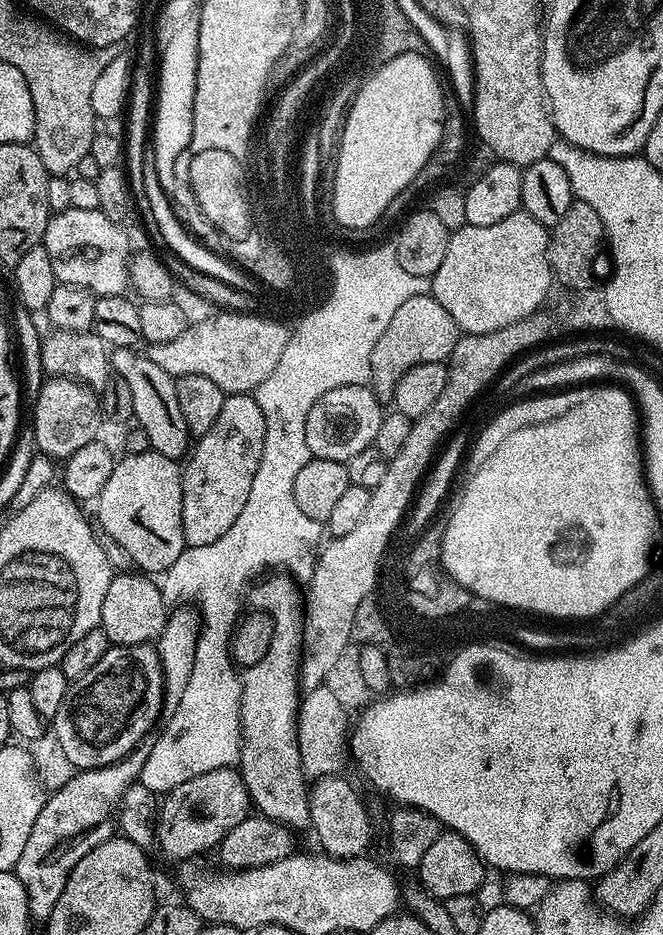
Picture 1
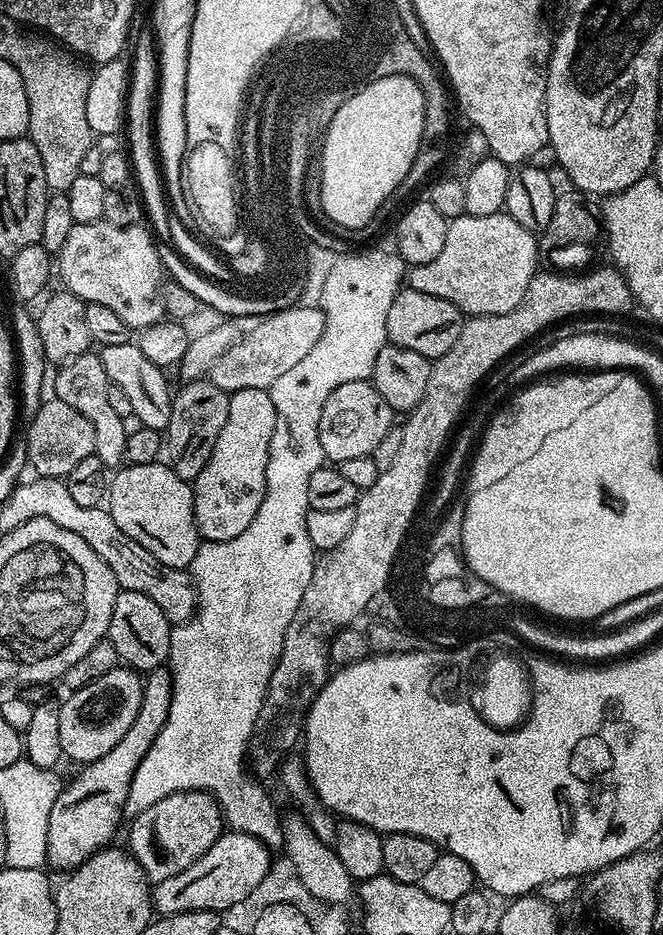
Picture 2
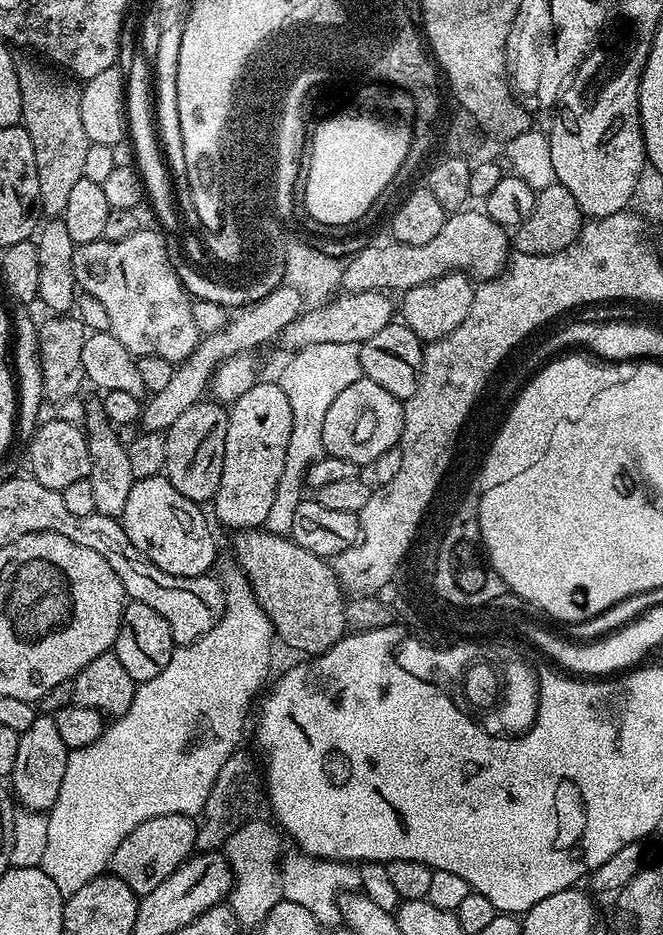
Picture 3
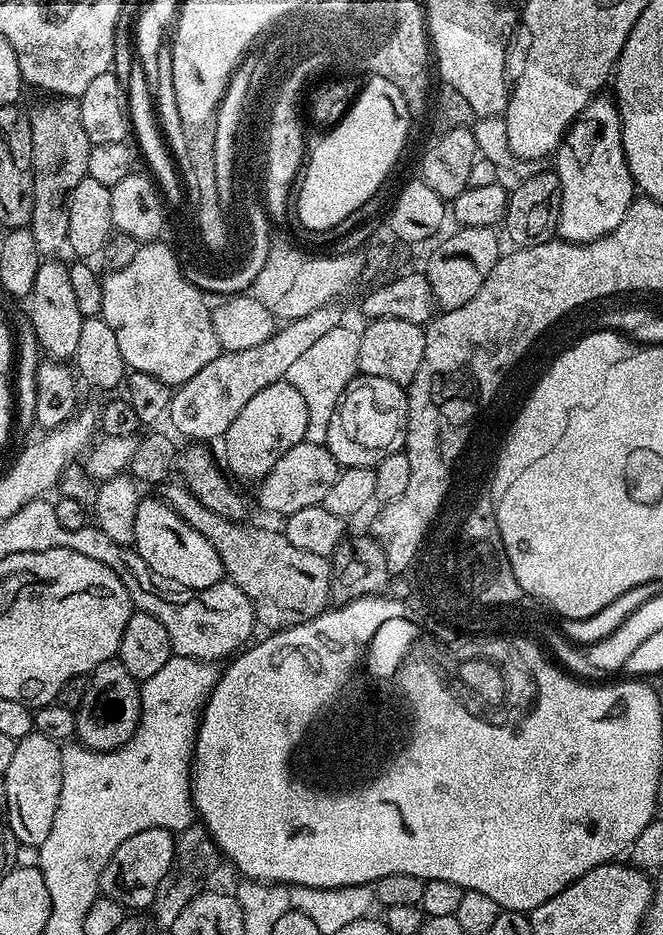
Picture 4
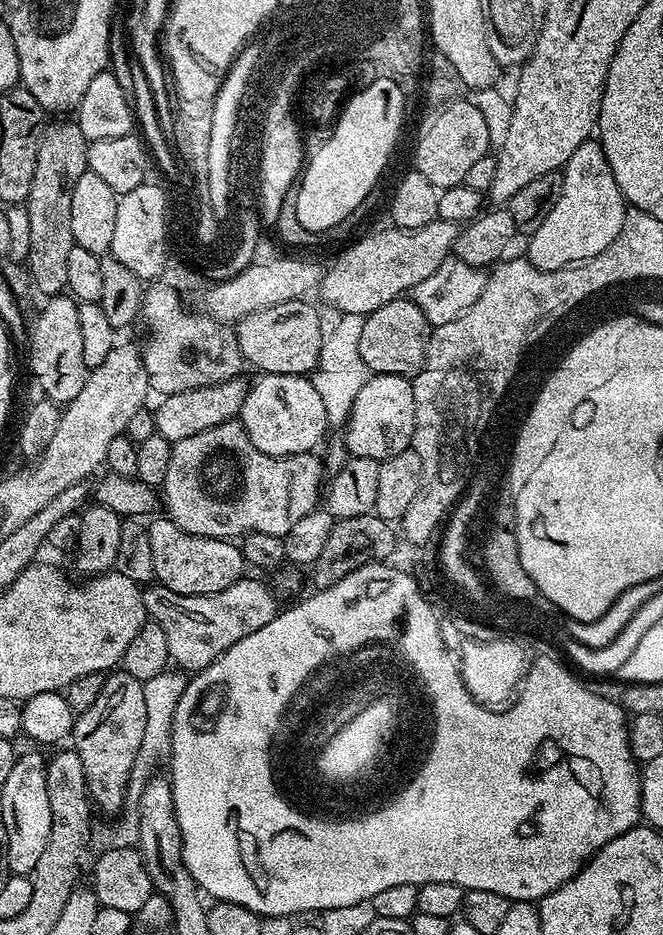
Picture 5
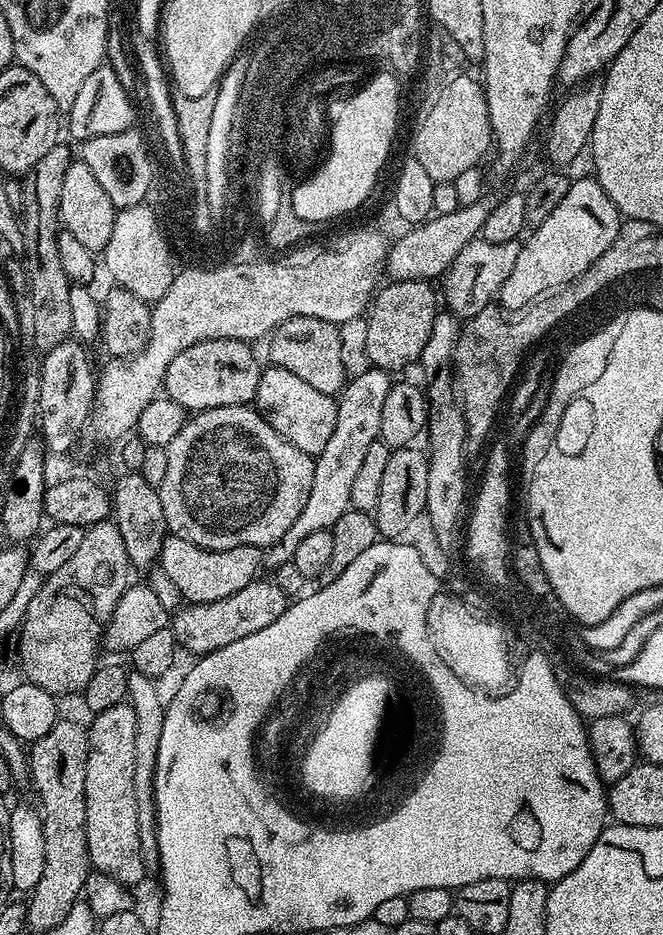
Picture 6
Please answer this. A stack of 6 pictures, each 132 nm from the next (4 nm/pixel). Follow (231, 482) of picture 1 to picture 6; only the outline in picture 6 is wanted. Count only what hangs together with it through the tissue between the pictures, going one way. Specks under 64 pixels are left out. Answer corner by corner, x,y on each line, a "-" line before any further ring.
265,367
260,373
254,404
275,432
282,434
282,438
314,458
326,447
326,442
334,431
336,400
314,390
314,386
302,382
302,378
298,378
290,370

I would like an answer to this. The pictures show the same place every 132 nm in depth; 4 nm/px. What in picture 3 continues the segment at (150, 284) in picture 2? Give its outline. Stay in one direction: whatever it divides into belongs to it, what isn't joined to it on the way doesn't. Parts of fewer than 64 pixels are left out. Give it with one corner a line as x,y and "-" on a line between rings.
141,227
140,231
130,234
130,238
122,238
122,242
103,239
76,245
74,274
79,291
94,294
94,298
102,302
110,317
108,331
118,338
118,342
122,342
122,346
126,346
126,350
130,350
132,356
166,358
166,362
175,366
190,358
202,337
198,326
194,326
193,297
184,289
184,283
170,262
165,237
160,237
161,233
153,228

